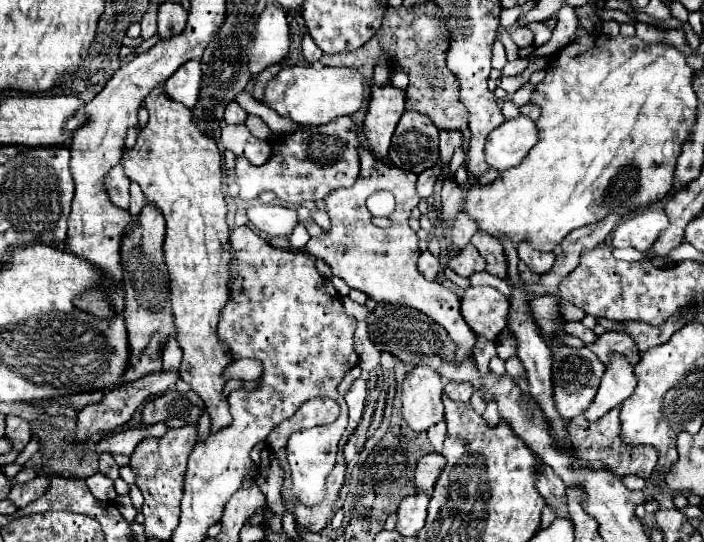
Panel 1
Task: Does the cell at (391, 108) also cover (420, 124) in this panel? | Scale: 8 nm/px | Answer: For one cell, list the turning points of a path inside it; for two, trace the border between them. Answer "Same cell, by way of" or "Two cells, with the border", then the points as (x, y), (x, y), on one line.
Two cells, with the border (388, 158), (389, 147), (391, 146), (396, 126), (399, 124), (399, 121), (401, 120), (401, 117), (403, 116), (403, 113), (406, 110)

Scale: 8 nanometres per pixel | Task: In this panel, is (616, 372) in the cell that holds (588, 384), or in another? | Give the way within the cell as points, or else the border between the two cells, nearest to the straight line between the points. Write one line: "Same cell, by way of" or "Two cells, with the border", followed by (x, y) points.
Two cells, with the border (582, 416), (587, 407), (591, 406), (593, 399), (595, 399), (606, 368)

